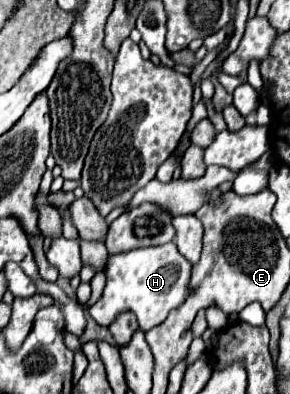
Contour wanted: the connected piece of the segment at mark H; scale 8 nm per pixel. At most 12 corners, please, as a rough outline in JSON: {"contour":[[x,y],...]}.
{"contour":[[175,243],[111,255],[89,309],[99,325],[133,311],[149,331],[189,295]]}

